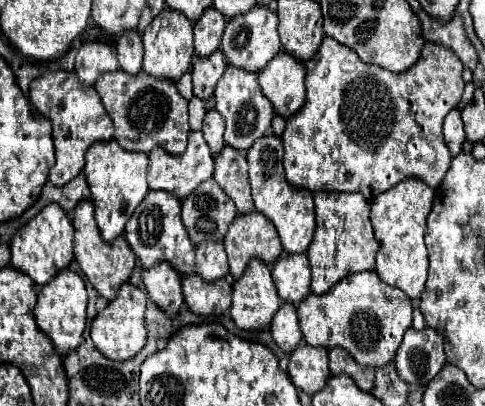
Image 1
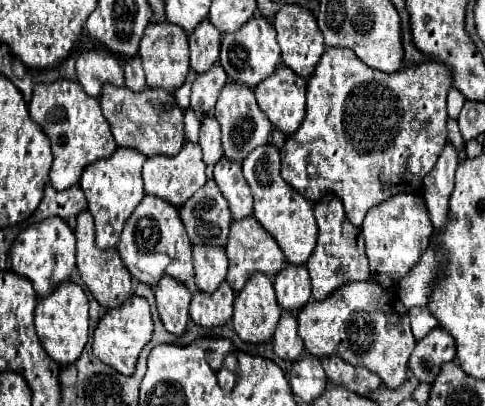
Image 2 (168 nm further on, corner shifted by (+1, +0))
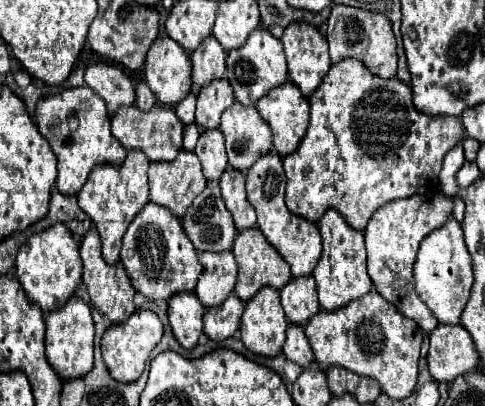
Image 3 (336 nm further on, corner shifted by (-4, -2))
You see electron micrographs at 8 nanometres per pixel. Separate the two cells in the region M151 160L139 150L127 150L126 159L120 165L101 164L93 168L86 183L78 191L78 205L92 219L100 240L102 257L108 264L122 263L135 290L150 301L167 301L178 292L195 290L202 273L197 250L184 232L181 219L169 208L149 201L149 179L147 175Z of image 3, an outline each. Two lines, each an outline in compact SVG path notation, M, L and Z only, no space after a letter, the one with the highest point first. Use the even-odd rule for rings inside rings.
M127 150L126 159L120 165L101 164L93 168L86 183L78 191L78 205L92 219L100 240L102 257L108 264L119 263L123 236L138 212L149 201L149 179L147 175L151 160L139 150Z
M150 201L128 226L122 240L119 263L126 268L135 290L150 301L167 301L178 292L194 291L202 273L197 250L184 232L181 219L169 208Z

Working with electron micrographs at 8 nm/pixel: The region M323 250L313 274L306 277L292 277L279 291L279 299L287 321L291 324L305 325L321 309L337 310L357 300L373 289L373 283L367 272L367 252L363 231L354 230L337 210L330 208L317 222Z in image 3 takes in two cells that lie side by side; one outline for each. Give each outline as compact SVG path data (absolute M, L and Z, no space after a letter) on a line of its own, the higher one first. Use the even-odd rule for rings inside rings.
M330 208L317 222L323 250L312 277L314 277L319 304L326 311L337 310L357 300L373 289L373 283L367 272L367 252L363 231L354 230L337 210Z
M312 275L292 277L279 291L279 299L287 321L305 325L306 321L321 311L319 297Z

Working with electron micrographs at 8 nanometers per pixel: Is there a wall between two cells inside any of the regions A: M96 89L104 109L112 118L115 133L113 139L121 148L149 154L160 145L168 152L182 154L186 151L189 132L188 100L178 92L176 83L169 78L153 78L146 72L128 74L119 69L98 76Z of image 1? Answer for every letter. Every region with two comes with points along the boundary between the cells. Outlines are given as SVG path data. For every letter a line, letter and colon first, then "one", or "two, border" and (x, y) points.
A: one

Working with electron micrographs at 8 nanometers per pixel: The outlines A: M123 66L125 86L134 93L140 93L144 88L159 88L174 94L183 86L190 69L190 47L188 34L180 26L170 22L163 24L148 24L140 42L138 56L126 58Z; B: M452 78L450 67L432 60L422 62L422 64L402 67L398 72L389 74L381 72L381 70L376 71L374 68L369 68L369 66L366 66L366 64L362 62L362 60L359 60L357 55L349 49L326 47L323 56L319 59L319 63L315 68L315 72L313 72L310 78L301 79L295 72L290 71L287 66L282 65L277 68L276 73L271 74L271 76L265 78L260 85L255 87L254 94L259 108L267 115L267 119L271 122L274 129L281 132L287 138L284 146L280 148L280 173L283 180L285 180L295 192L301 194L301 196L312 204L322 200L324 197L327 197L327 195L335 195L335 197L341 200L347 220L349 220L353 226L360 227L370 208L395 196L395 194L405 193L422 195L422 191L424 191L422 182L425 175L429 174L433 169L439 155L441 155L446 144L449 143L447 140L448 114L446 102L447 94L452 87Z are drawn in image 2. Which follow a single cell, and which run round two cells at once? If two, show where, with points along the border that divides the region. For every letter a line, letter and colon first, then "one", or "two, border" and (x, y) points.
A: two, border (138, 54), (143, 70), (146, 86)
B: two, border (308, 79), (305, 89), (305, 113), (296, 130), (287, 138)

